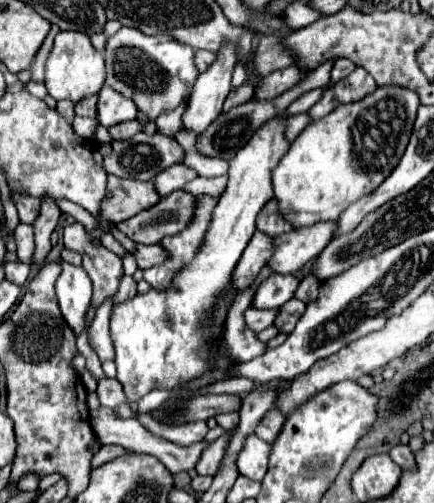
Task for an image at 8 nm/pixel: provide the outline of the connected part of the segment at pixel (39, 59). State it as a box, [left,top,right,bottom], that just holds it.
[30,26,60,82]

